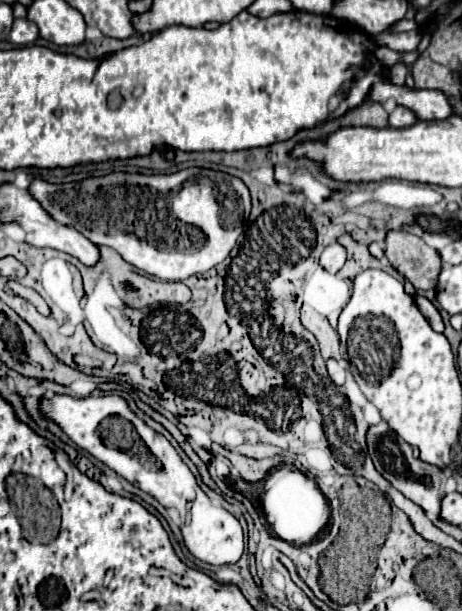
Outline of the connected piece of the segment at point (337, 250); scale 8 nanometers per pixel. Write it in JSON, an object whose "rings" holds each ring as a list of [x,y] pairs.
{"rings":[[[333,242],[333,244],[329,244],[329,246],[323,250],[319,264],[321,264],[327,272],[337,274],[337,272],[343,268],[345,258],[347,258],[345,248],[343,248],[339,242]]]}

